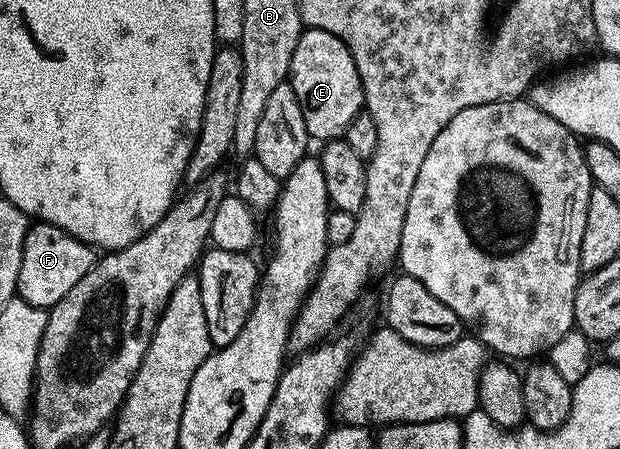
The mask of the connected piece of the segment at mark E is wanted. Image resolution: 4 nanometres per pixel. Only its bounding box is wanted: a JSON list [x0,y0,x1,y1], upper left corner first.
[287,28,365,142]

